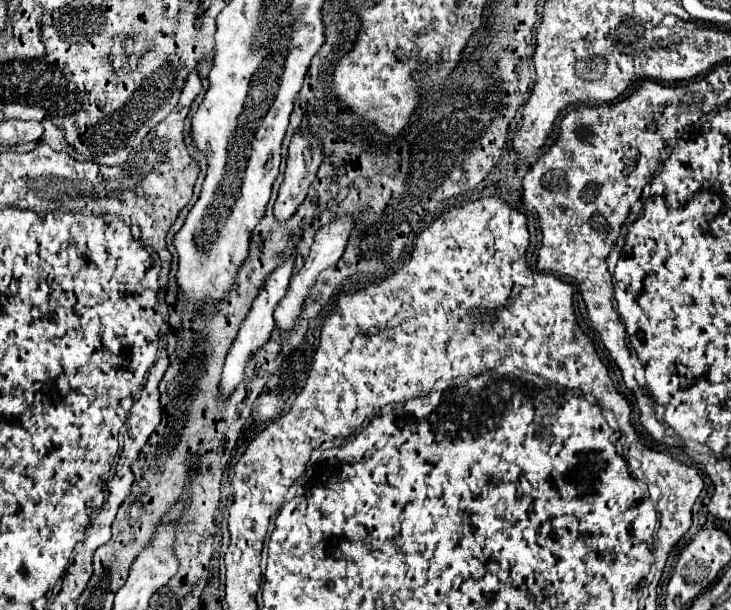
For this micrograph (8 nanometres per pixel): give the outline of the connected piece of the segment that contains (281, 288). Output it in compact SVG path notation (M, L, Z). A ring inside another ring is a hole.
M288 256L272 274L266 276L264 284L260 286L258 290L258 296L254 298L250 310L248 310L248 316L244 318L240 330L238 330L238 336L226 356L226 364L224 364L224 372L222 372L222 386L220 386L220 392L222 392L222 398L228 396L228 392L232 392L232 388L236 388L242 380L242 374L244 374L244 368L246 368L246 362L250 360L250 356L256 354L256 350L260 346L264 346L274 330L274 308L276 304L284 298L286 290L288 290L288 282L290 282L290 276L292 276L292 270L294 270L294 258L296 256Z

